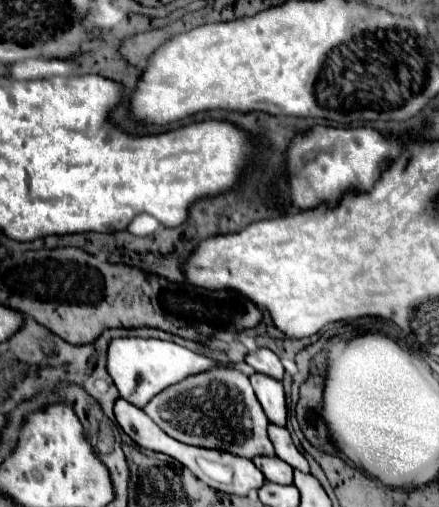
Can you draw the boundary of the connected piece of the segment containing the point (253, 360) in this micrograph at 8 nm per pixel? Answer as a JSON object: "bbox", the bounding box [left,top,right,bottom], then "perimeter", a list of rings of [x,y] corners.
{"bbox":[245,349,283,379],"perimeter":[[[269,349],[253,351],[253,353],[249,353],[245,357],[245,361],[257,373],[263,373],[263,375],[269,375],[269,377],[275,377],[275,379],[283,379],[283,365],[281,365],[279,357],[273,351],[269,351]]]}

